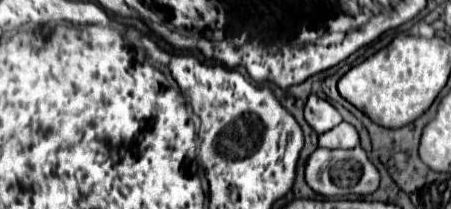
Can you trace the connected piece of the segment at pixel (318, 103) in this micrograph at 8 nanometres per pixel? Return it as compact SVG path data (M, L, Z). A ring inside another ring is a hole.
M311 94L305 102L305 110L303 116L307 120L307 124L317 132L323 134L331 128L335 128L341 122L341 114L323 98L317 98L315 94Z

